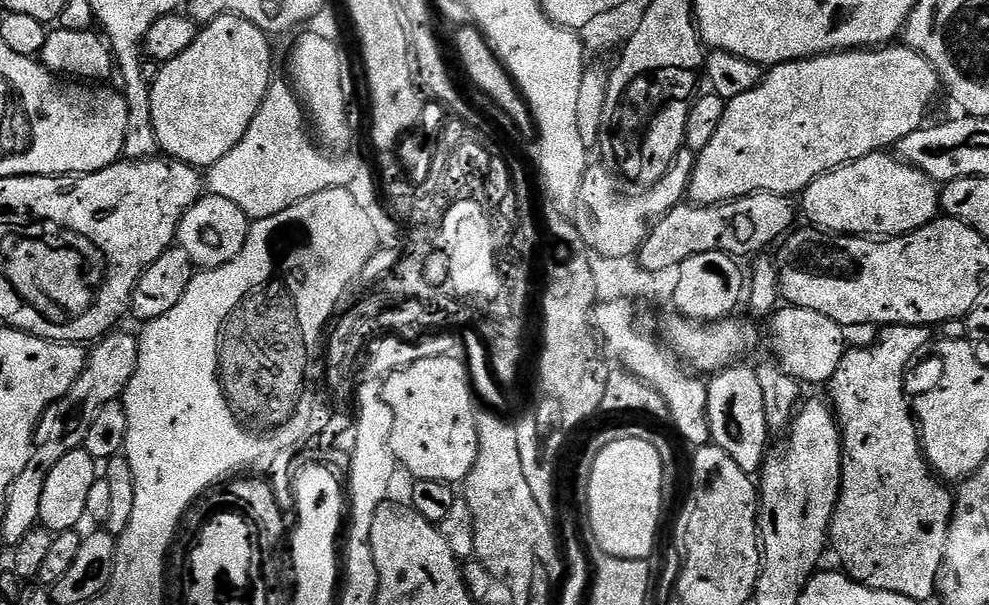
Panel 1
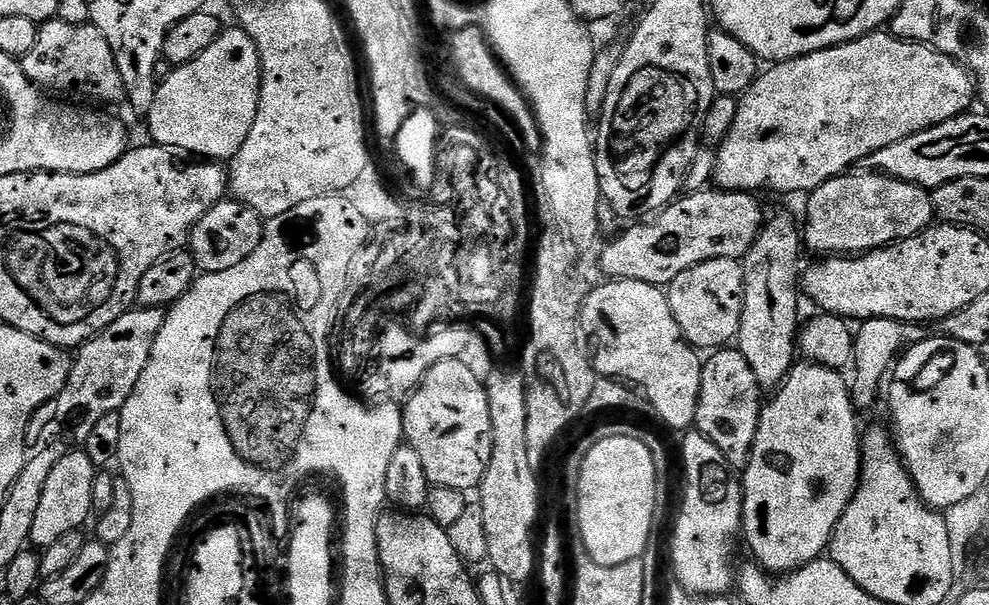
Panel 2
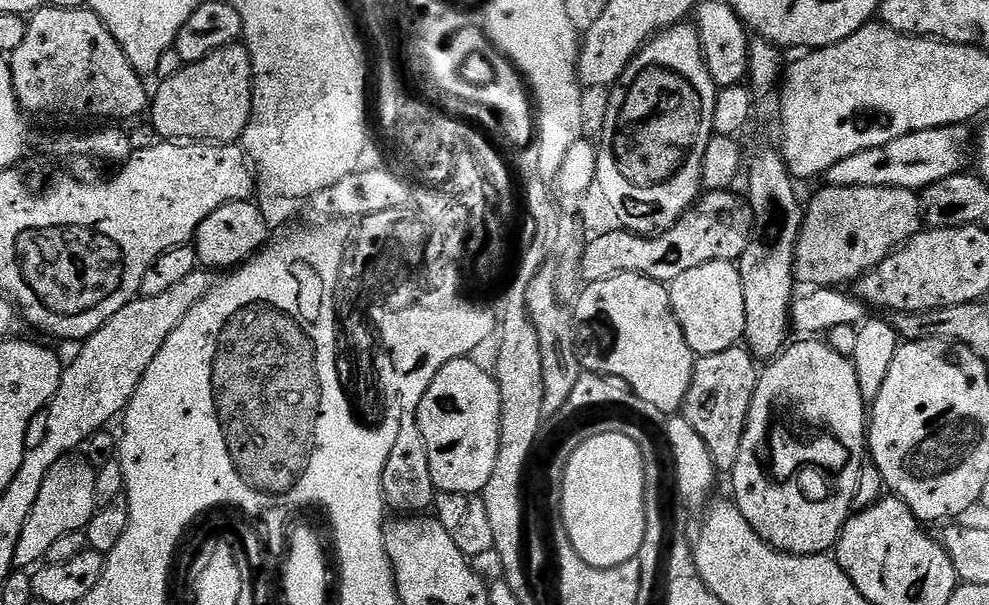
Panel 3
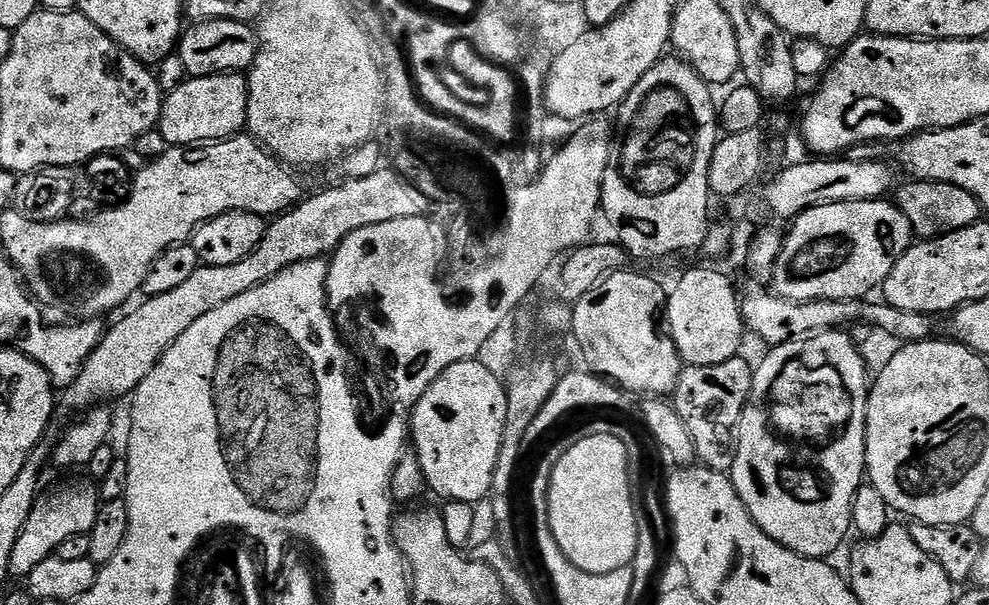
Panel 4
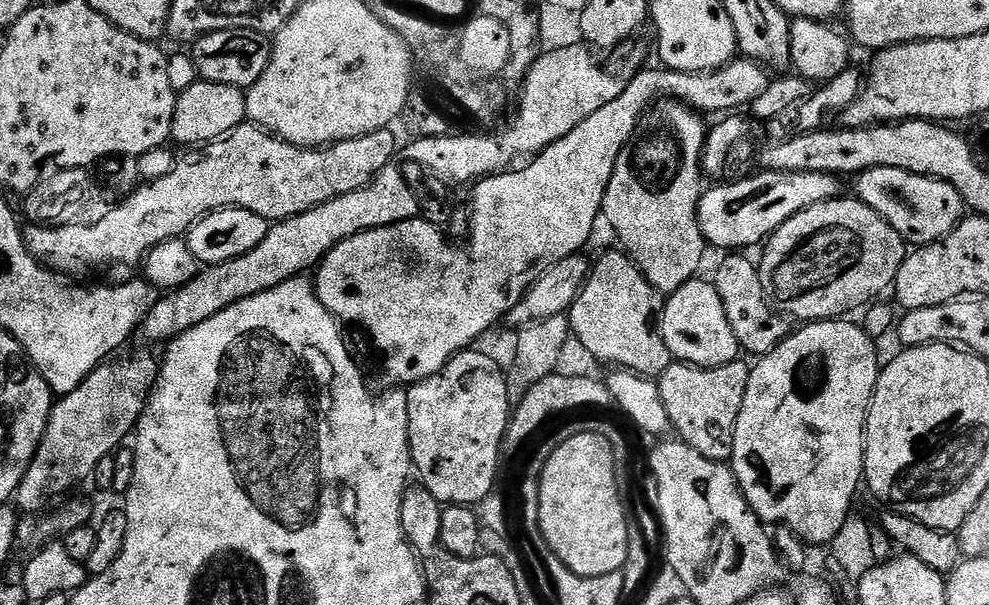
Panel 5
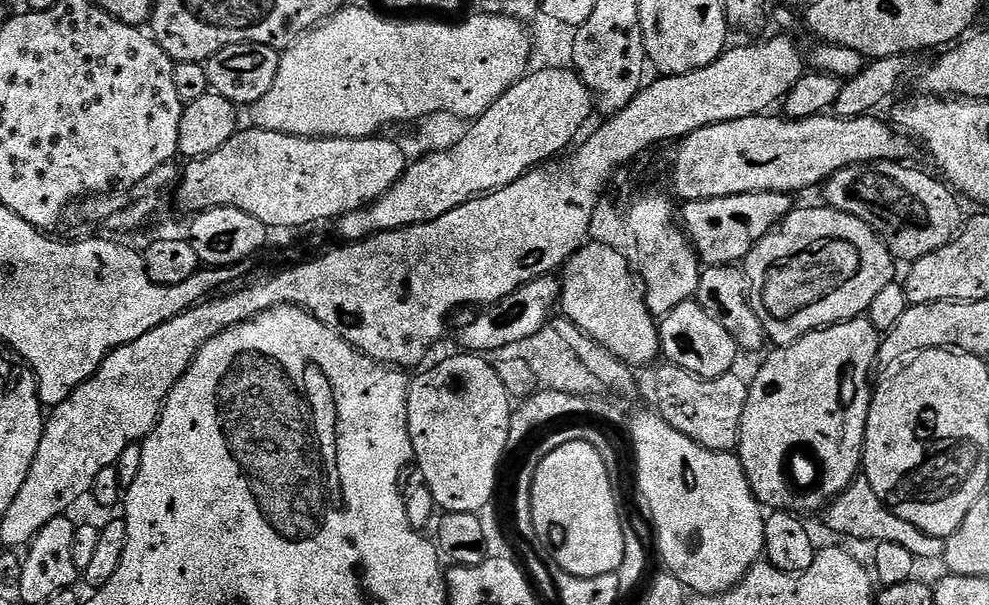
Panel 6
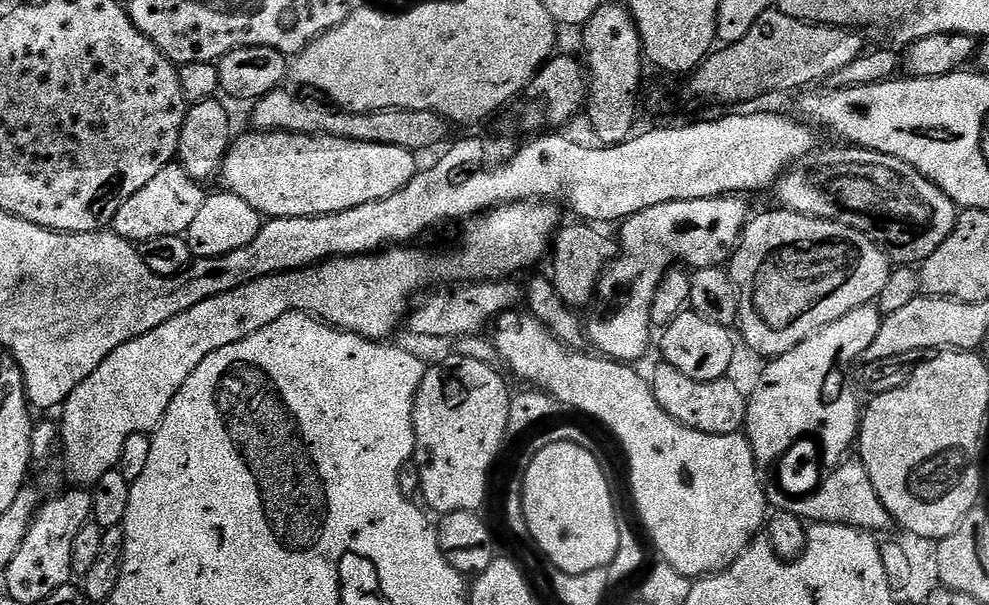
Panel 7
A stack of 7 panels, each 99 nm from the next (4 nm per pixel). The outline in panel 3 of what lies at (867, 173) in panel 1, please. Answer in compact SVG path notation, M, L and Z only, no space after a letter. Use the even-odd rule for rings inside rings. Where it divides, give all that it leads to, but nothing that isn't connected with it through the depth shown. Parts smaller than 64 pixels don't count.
M824 186L824 189L812 200L812 205L807 205L804 213L804 224L800 227L800 237L796 243L796 261L792 267L795 279L804 284L812 284L813 289L830 288L833 286L848 286L860 279L864 273L872 268L877 268L888 256L892 255L897 248L908 243L922 228L922 213L920 210L920 196L910 188L834 188Z

